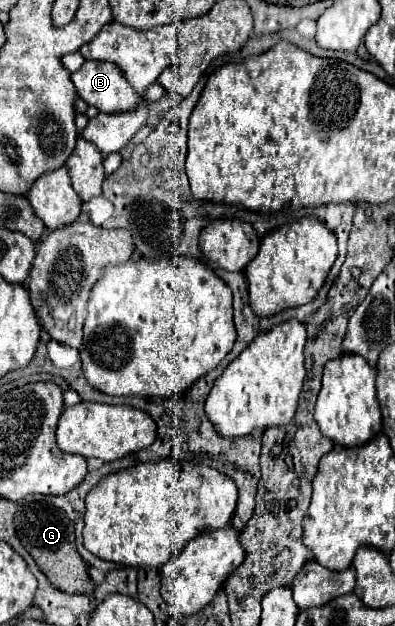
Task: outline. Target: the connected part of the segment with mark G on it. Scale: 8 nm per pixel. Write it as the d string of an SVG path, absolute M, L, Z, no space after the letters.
M28 502L16 514L16 532L28 548L30 556L38 564L38 568L48 576L54 588L74 594L90 596L94 592L94 582L88 574L88 564L76 550L76 536L74 536L74 522L66 516L64 510L48 504L48 502Z

